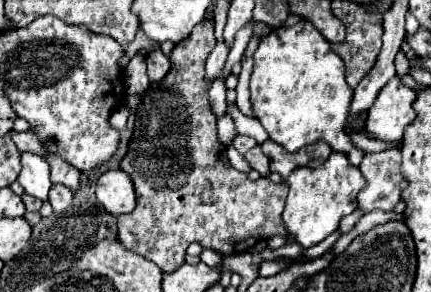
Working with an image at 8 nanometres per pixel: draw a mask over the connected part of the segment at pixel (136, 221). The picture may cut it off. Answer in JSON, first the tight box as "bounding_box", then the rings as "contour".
{"bounding_box":[118,17,288,273],"contour":[[[204,17],[188,39],[176,43],[170,53],[172,71],[168,73],[168,79],[164,79],[164,83],[150,83],[142,95],[144,103],[136,109],[136,127],[130,137],[128,153],[120,163],[122,169],[132,177],[138,197],[134,211],[118,217],[118,241],[128,249],[148,249],[148,259],[154,261],[164,273],[174,271],[184,263],[186,249],[194,241],[222,255],[234,255],[248,251],[262,239],[286,235],[282,209],[288,195],[288,183],[272,183],[268,177],[250,181],[244,173],[228,165],[230,161],[226,157],[226,147],[216,139],[216,117],[208,105],[210,85],[204,83],[204,63],[216,45],[212,27],[214,21]]]}

